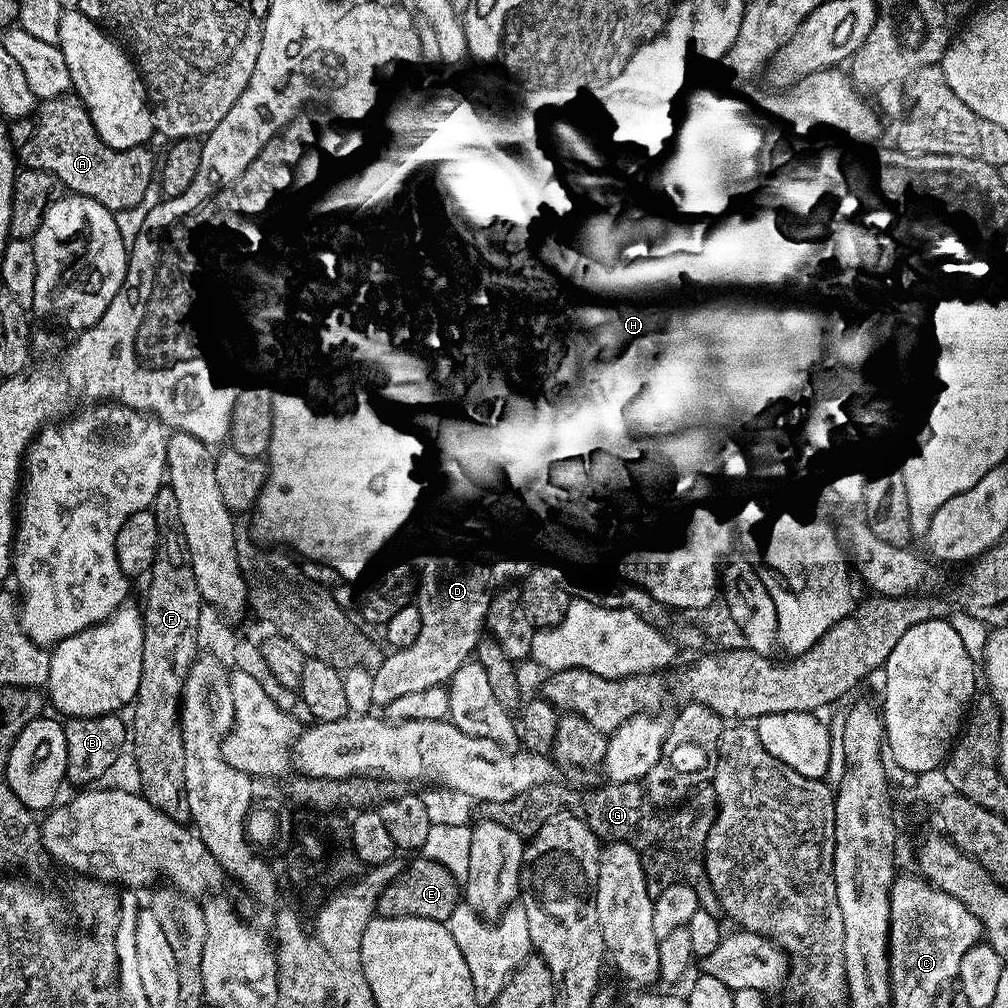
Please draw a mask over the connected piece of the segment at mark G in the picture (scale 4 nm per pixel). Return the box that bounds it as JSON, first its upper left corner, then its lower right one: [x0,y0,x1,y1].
[564,781,723,917]

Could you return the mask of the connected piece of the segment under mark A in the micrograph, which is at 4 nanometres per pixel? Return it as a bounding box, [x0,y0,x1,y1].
[10,94,158,214]

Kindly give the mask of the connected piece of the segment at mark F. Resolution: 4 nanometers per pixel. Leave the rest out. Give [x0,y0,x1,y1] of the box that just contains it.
[133,484,204,825]

